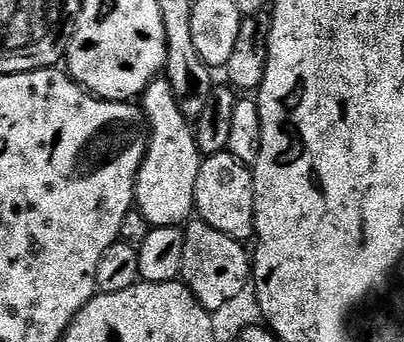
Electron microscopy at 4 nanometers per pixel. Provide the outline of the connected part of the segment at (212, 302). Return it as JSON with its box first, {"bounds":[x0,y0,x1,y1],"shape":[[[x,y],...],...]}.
{"bounds":[181,221,253,313],"shape":[[[202,221],[188,222],[183,240],[185,257],[181,279],[191,288],[204,309],[218,313],[226,303],[233,302],[246,287],[248,290],[253,279],[253,259],[240,240],[229,237]]]}

